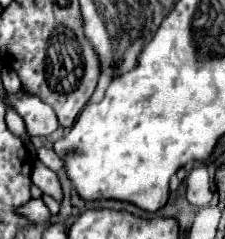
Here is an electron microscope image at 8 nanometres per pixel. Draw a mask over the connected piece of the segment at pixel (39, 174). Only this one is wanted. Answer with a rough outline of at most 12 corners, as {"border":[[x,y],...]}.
{"border":[[34,160],[32,182],[58,202],[62,188],[56,174]]}

